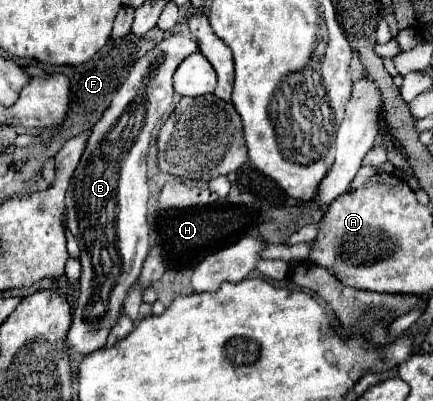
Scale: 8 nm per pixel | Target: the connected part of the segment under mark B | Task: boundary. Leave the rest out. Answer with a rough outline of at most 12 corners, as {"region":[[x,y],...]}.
{"region":[[174,34],[92,128],[66,192],[80,298],[66,346],[104,348],[150,250],[146,154]]}

